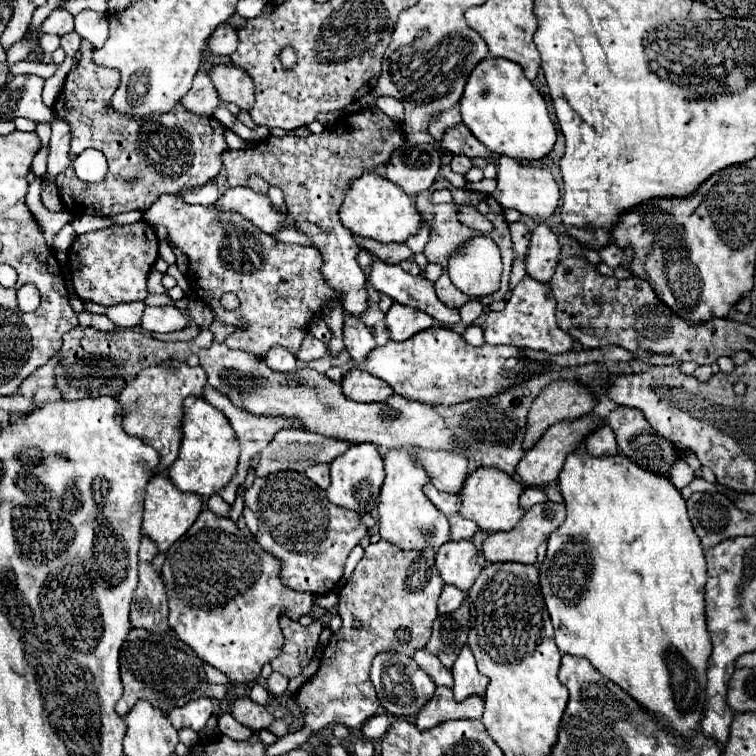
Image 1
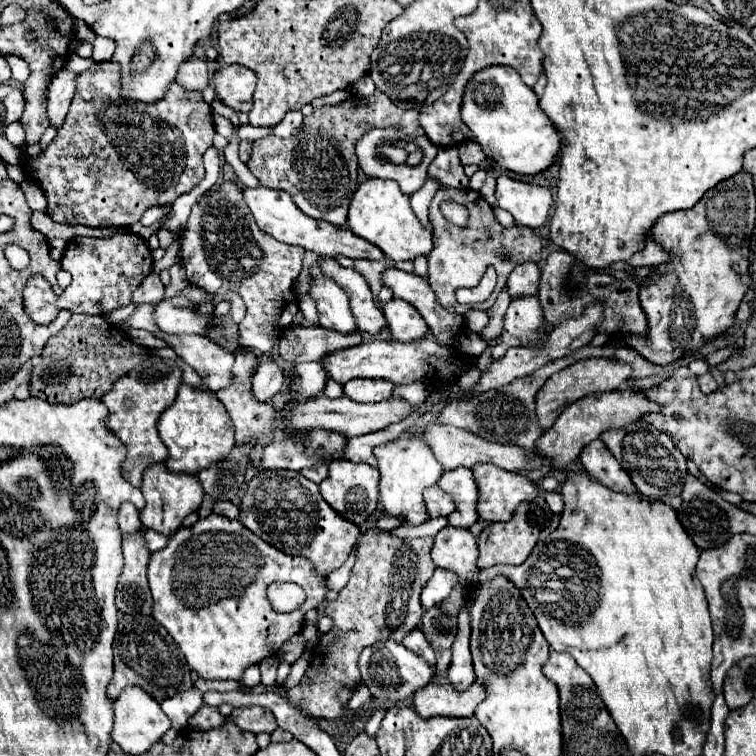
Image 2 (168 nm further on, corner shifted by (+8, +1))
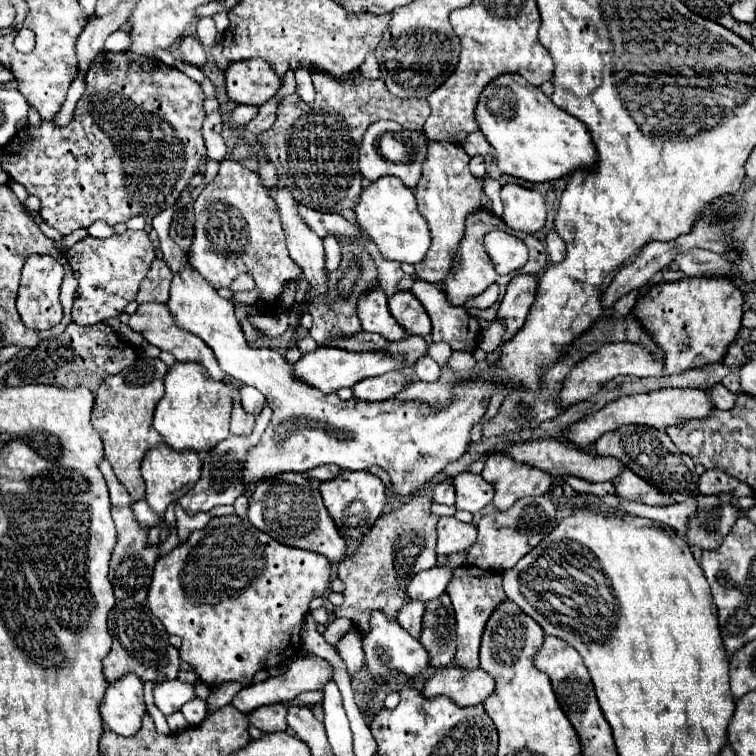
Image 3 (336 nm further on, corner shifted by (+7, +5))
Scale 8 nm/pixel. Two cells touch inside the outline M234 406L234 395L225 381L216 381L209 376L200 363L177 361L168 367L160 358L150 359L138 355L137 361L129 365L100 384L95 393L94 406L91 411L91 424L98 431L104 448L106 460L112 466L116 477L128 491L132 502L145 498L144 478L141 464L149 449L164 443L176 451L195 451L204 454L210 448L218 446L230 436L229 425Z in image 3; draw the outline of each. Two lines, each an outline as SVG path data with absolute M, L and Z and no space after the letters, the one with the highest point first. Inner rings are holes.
M140 354L133 365L105 379L95 393L91 424L98 431L106 460L128 491L132 502L145 498L141 464L146 453L163 442L153 427L153 414L165 393L164 376L168 368L160 358L150 359Z
M177 361L168 368L164 376L164 387L164 396L154 410L153 427L171 450L189 450L201 455L230 436L234 395L225 381L212 379L200 363Z

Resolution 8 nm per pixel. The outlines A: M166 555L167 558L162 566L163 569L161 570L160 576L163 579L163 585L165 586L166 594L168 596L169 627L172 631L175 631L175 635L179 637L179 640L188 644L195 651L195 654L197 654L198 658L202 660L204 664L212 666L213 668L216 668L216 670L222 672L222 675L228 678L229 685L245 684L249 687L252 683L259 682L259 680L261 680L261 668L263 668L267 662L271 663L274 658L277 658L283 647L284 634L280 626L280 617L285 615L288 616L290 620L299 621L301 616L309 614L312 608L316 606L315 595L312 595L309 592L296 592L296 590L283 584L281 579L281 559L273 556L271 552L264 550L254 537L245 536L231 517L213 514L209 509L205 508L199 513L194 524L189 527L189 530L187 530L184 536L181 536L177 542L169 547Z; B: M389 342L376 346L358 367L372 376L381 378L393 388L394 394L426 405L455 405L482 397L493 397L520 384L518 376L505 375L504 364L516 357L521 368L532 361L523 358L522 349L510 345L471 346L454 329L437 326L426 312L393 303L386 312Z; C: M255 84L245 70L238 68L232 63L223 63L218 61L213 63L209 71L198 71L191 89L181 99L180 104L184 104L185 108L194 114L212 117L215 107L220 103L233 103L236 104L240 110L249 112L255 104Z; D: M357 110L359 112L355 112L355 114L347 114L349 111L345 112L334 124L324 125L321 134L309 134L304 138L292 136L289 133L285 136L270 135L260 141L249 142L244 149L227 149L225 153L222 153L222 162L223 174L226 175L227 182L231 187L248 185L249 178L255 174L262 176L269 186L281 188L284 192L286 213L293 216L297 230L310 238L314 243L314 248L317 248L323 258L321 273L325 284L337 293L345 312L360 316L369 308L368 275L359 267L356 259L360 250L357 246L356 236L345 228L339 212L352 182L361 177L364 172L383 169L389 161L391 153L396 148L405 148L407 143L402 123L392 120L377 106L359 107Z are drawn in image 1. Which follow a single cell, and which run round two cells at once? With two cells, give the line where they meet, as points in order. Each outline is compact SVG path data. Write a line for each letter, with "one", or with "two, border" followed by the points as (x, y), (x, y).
A: one
B: two, border (436, 326), (419, 331), (403, 341), (391, 340)
C: two, border (208, 71), (213, 86), (220, 101)
D: one

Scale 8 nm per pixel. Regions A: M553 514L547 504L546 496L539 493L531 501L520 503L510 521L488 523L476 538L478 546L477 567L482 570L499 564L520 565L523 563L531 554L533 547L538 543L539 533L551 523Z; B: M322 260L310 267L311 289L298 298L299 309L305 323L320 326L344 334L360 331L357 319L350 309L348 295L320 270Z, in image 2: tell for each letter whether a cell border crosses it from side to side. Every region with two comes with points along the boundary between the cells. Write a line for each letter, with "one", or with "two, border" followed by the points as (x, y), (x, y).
A: one
B: two, border (310, 292), (309, 294), (318, 311), (318, 325)

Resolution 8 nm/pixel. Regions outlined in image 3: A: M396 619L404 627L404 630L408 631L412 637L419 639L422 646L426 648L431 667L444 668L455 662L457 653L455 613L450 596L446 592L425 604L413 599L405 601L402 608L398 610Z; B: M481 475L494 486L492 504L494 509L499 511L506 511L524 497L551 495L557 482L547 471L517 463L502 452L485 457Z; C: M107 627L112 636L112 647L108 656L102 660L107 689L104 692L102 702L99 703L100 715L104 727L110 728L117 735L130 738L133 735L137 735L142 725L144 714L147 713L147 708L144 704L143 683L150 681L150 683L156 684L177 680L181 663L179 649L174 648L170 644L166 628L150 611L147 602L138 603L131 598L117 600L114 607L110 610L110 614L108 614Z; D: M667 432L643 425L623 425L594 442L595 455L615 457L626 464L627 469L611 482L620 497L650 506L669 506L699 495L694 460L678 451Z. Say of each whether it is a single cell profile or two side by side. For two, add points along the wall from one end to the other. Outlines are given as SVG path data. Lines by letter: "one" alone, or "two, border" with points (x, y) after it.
A: two, border (425, 604), (421, 620), (421, 630), (418, 633), (419, 638)
B: one
C: two, border (143, 682), (134, 673), (124, 673), (116, 680), (107, 684)
D: two, border (627, 468), (653, 484), (660, 491), (668, 494), (674, 502)

